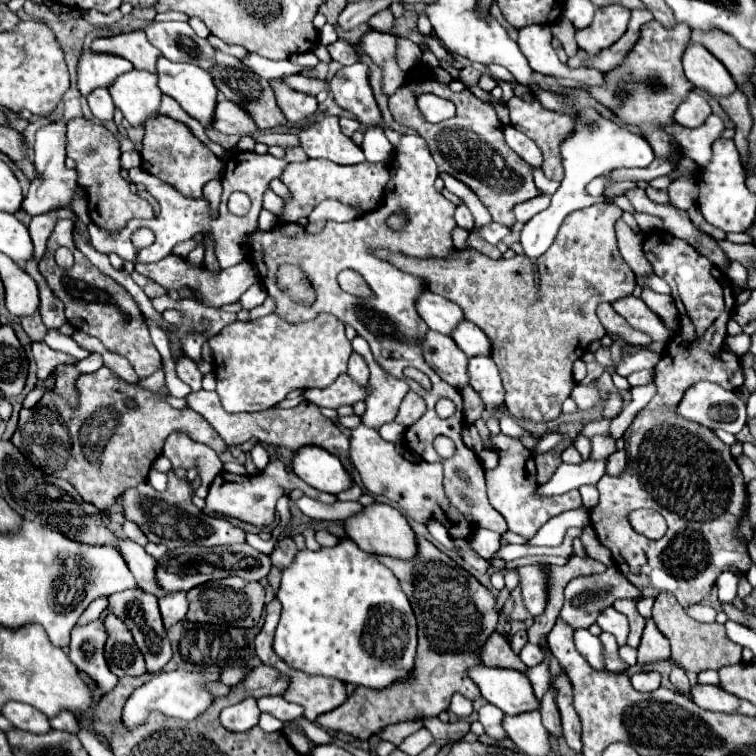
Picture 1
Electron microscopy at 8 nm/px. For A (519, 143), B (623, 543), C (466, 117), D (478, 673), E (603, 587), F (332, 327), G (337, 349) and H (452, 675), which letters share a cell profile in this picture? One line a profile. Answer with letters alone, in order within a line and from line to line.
A
B
C
D
E
F G
H

